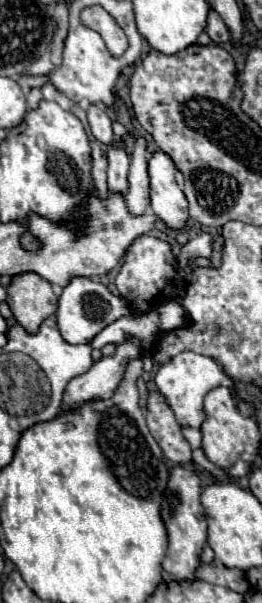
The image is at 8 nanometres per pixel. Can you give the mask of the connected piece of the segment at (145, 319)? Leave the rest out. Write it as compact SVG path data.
M155 311L141 313L141 315L127 315L117 319L115 323L107 325L95 341L127 341L129 337L135 337L139 341L151 341L157 331L159 315Z

